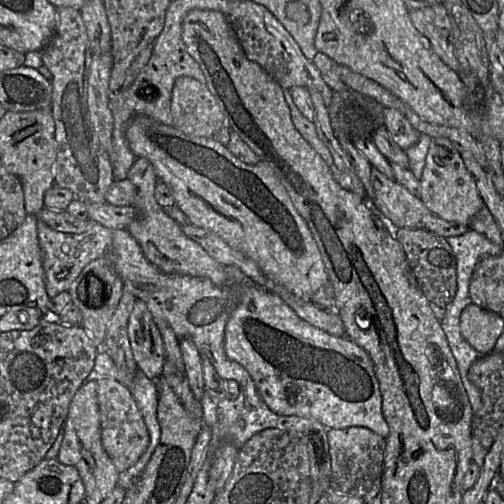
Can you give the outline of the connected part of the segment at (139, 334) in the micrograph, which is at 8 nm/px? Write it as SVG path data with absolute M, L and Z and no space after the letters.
M140 299L130 313L127 333L139 372L157 380L163 373L166 352L159 328L146 303Z

